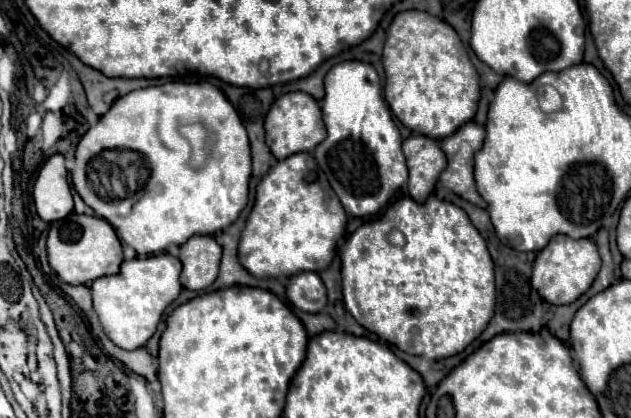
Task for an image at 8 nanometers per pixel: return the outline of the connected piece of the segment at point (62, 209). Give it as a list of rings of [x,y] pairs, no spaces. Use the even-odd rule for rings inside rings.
[[[53,154],[39,170],[33,186],[33,200],[41,220],[55,222],[73,212],[73,196],[67,182],[65,158]]]

